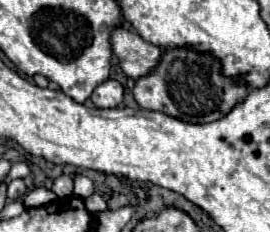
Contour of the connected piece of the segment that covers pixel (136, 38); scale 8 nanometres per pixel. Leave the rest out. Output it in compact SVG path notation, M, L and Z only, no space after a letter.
M115 26L109 40L121 70L133 80L149 74L161 56L161 50L157 46L145 42L139 34L123 26Z

